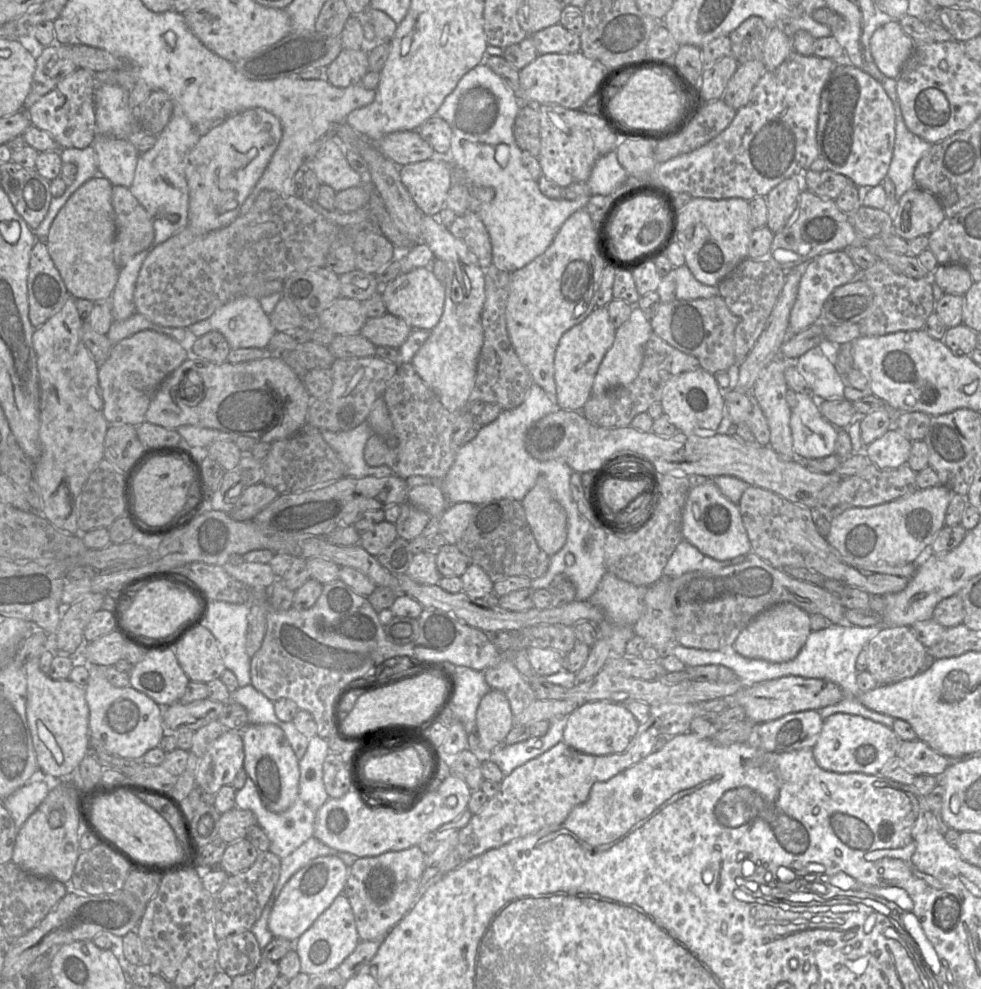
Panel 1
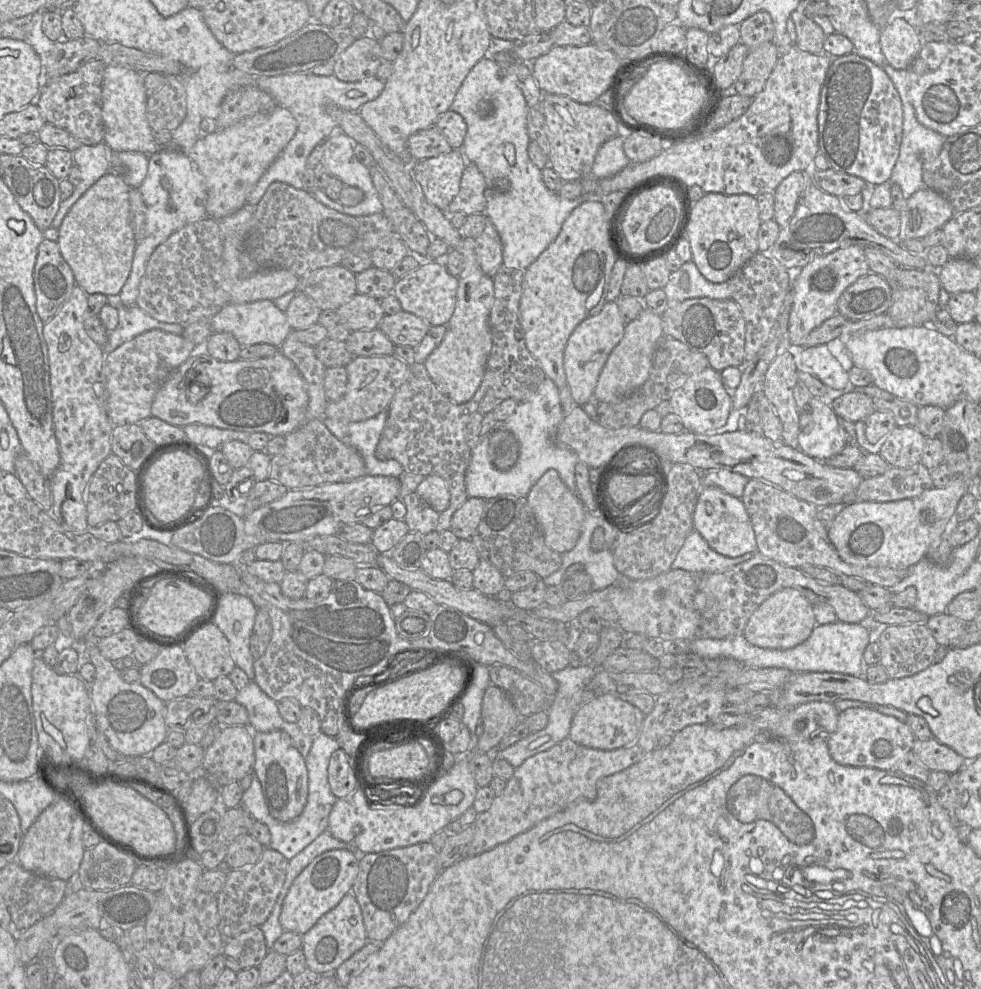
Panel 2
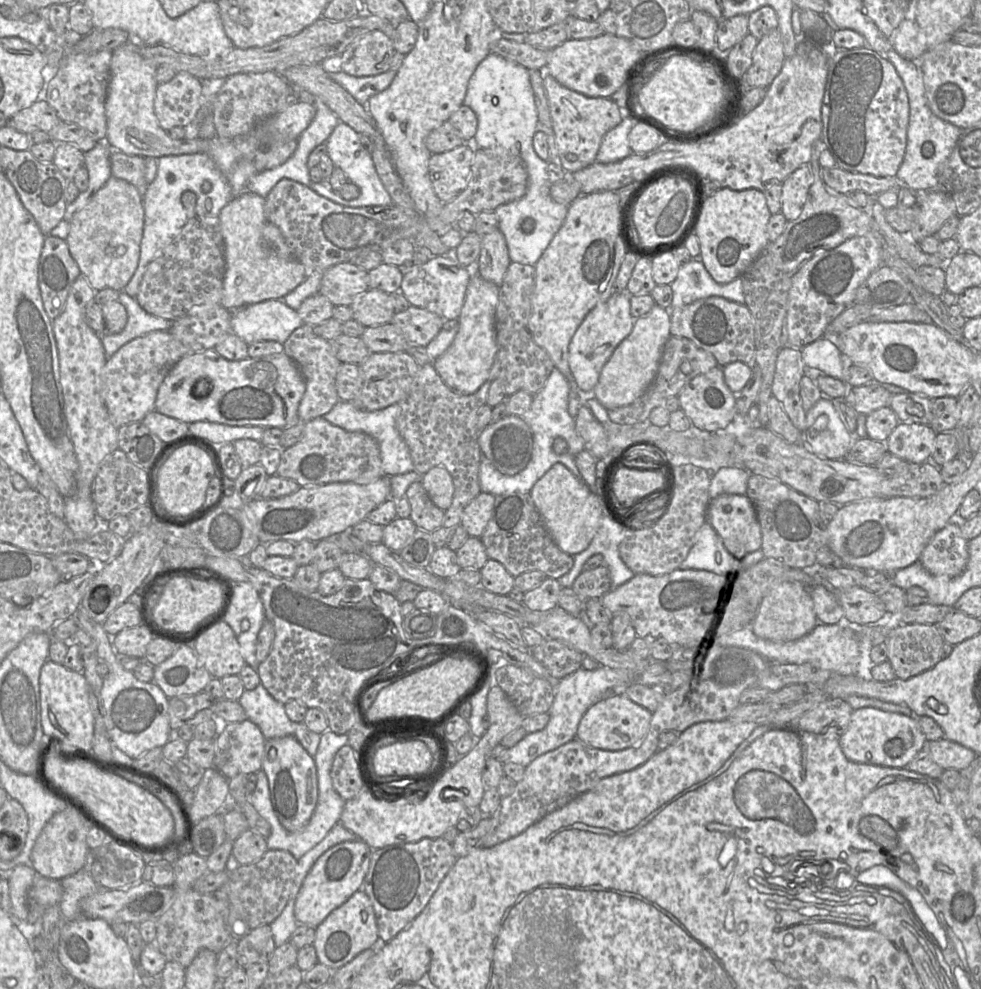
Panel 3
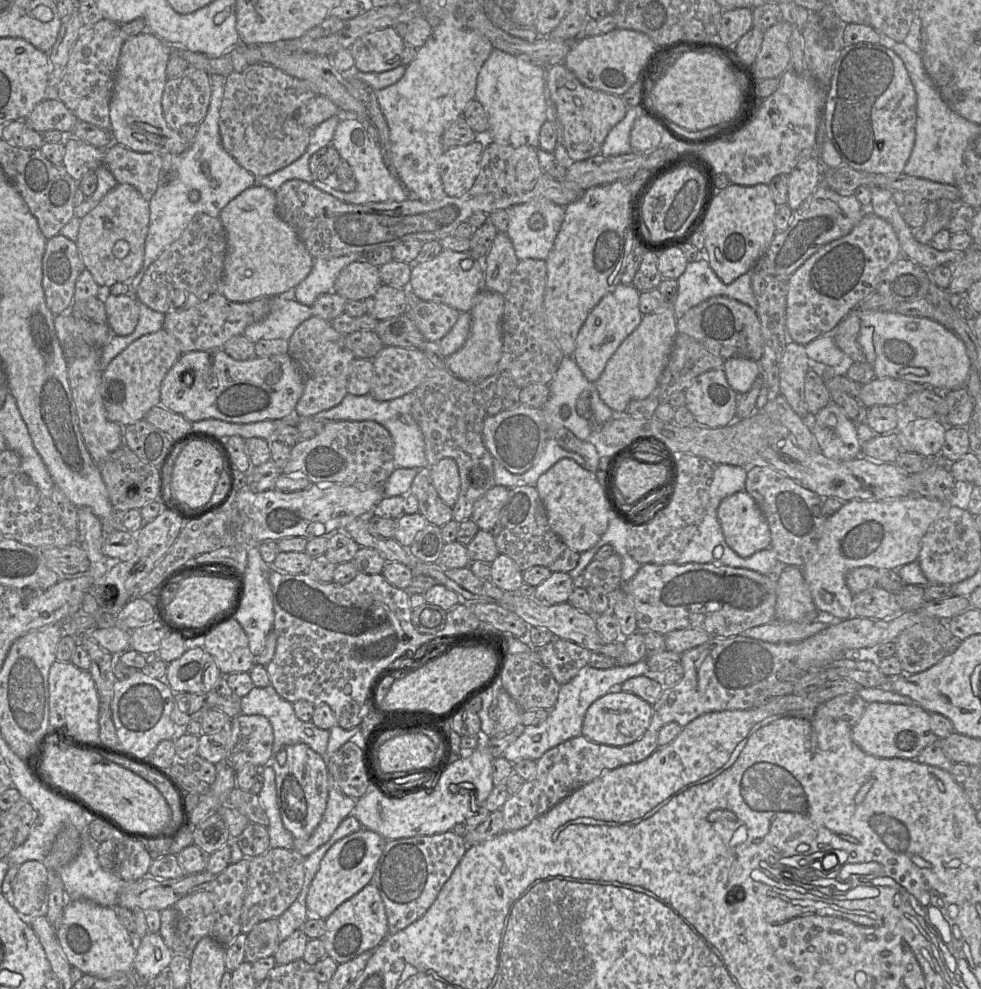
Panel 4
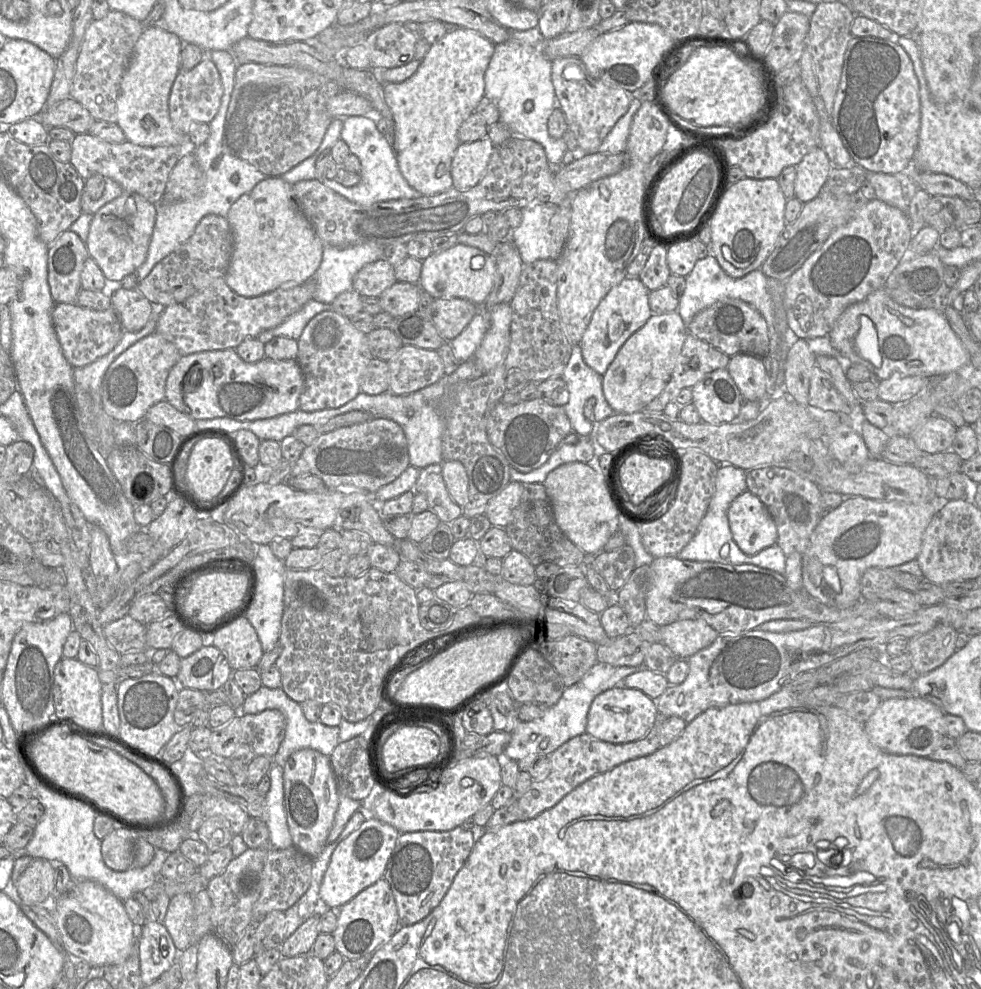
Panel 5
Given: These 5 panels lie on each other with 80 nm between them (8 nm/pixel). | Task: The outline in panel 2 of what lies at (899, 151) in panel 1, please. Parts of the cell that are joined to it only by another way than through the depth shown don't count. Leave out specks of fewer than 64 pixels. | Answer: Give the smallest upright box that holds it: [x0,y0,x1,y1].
[882,62,946,198]

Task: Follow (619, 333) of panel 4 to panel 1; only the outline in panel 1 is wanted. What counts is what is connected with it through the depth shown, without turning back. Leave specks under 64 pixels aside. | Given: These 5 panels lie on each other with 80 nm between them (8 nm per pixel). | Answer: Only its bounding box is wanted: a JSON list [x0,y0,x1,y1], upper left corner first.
[554,306,616,411]

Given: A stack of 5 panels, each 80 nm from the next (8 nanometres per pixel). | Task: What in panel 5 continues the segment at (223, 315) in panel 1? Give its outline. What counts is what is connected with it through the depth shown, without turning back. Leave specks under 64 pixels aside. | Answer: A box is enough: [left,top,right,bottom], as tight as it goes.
[257,300,329,344]

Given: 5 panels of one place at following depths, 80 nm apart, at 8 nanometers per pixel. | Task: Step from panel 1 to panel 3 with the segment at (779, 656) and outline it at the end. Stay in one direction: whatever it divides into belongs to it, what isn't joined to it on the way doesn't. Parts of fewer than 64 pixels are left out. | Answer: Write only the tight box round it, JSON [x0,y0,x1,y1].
[750,581,818,643]

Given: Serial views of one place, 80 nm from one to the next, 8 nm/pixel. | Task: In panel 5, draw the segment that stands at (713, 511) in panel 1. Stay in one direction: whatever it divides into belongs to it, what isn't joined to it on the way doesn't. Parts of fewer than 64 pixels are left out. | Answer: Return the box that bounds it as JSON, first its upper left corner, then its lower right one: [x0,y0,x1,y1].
[727,491,778,555]

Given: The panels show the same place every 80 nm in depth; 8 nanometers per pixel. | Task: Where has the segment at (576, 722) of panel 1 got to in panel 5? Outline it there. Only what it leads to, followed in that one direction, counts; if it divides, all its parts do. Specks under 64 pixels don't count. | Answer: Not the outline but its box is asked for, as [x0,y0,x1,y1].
[586,683,657,743]

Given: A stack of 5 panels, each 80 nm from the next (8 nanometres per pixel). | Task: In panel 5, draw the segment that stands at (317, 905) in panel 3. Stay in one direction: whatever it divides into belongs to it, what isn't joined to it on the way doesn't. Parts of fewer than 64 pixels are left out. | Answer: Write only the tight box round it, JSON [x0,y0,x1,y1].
[320,816,400,910]

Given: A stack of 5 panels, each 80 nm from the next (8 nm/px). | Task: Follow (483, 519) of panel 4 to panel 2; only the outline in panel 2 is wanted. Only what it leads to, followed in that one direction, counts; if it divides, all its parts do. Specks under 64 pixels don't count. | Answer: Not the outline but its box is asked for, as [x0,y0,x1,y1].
[450,498,486,539]

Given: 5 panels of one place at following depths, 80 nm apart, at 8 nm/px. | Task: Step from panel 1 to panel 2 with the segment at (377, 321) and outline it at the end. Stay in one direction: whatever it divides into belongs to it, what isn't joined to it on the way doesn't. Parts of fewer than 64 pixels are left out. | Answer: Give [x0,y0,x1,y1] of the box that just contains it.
[378,311,431,347]

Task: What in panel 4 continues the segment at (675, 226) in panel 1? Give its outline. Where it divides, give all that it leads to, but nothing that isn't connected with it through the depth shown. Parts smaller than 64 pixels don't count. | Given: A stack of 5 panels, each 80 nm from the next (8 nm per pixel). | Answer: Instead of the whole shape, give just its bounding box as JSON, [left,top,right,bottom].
[699,184,777,284]

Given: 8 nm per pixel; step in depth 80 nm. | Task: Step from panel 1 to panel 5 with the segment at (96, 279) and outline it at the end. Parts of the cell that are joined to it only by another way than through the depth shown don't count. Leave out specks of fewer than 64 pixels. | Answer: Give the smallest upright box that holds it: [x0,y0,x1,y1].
[85,191,156,282]

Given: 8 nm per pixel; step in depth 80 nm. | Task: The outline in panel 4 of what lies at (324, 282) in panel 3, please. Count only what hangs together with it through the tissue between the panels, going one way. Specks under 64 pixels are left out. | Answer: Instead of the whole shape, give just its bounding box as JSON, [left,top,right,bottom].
[334,260,382,301]

